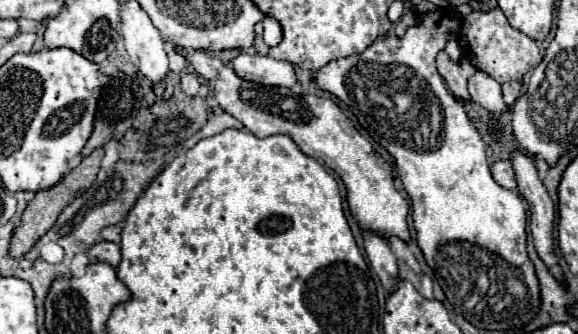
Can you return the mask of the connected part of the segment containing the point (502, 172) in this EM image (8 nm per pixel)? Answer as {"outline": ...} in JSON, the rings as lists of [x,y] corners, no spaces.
{"outline":[[[496,161],[492,165],[492,175],[496,179],[498,185],[502,185],[504,189],[510,189],[510,191],[516,191],[518,183],[516,183],[516,175],[514,175],[514,169],[512,169],[512,163],[510,161]]]}

